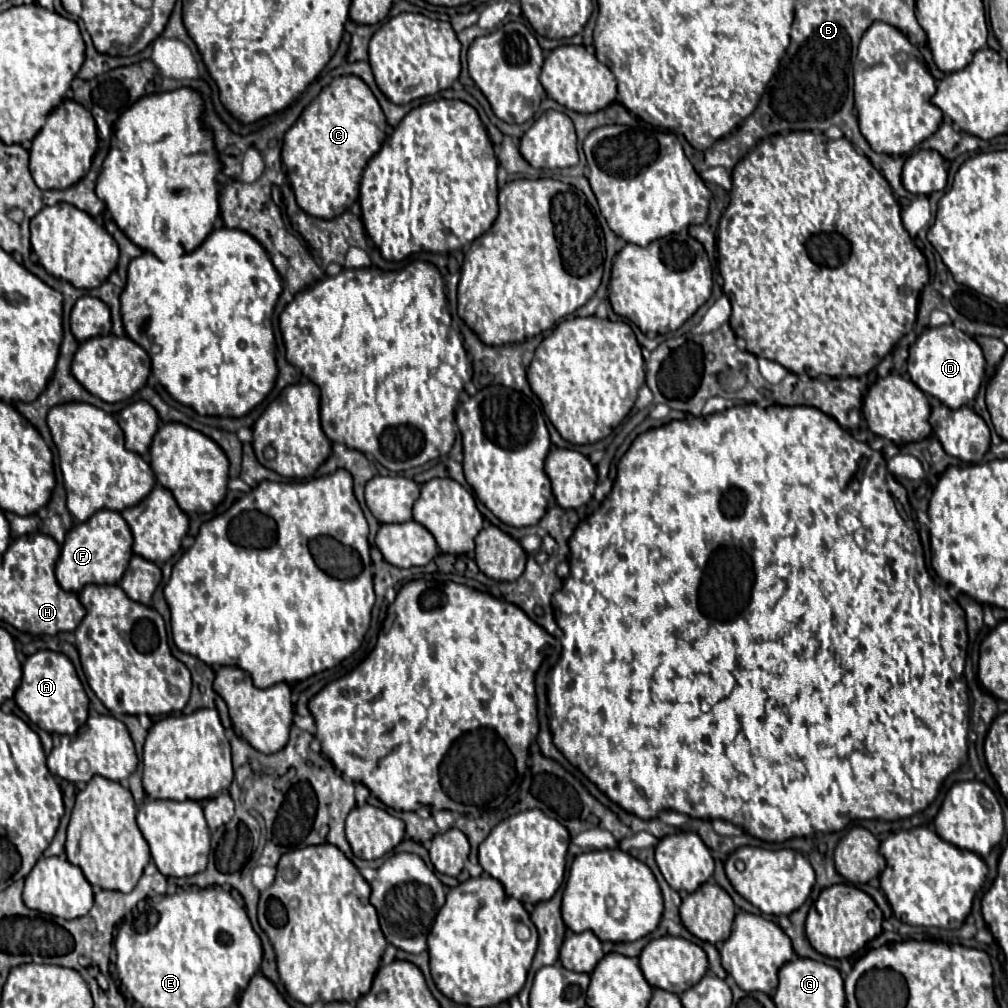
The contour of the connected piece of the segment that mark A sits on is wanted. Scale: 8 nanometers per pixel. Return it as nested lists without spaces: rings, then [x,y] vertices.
[[[36,651],[24,661],[22,683],[14,695],[18,707],[28,719],[48,733],[72,735],[88,717],[88,697],[76,675],[72,661],[58,651]]]

